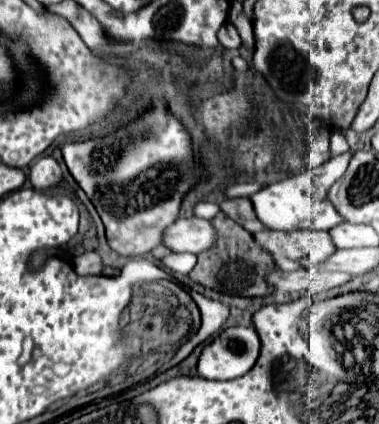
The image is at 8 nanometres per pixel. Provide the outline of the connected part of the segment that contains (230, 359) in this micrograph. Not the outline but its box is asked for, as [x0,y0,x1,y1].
[198,327,260,379]

